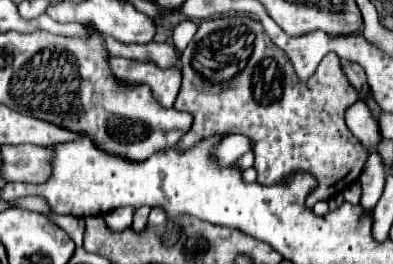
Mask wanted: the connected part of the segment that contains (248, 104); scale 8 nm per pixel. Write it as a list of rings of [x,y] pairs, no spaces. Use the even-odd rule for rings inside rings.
[[[240,16],[210,18],[200,22],[194,40],[180,54],[180,68],[184,78],[174,108],[180,112],[190,112],[194,116],[194,124],[180,138],[176,146],[178,152],[186,152],[192,144],[212,136],[244,134],[252,144],[258,184],[282,183],[294,170],[308,170],[316,176],[318,188],[306,198],[306,208],[312,208],[320,200],[330,200],[334,194],[356,182],[362,174],[368,152],[344,122],[344,112],[358,100],[358,94],[346,80],[340,68],[340,58],[334,52],[326,54],[315,73],[303,83],[298,80],[288,56],[270,42],[258,20]]]

